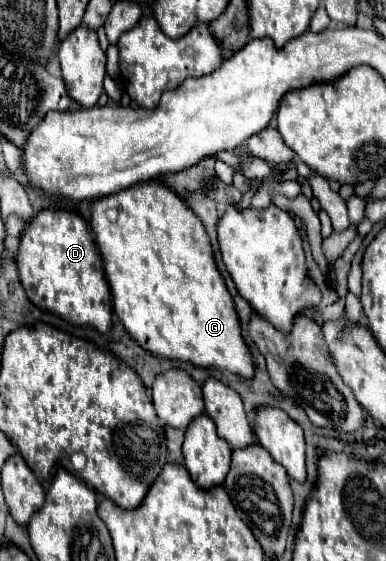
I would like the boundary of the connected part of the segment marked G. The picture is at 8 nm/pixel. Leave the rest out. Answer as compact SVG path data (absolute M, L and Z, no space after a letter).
M140 182L127 189L108 194L92 204L92 230L104 258L114 312L128 334L148 352L160 358L190 362L202 368L226 368L236 376L252 378L254 358L240 330L234 300L216 268L210 238L200 218L188 204L164 184Z

